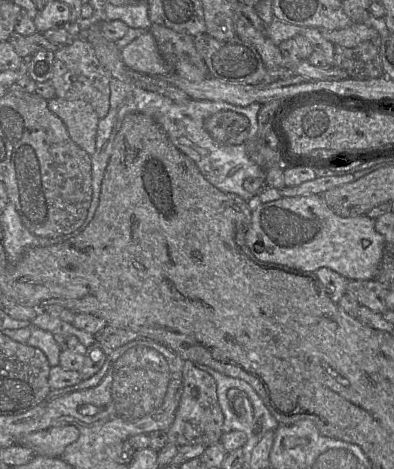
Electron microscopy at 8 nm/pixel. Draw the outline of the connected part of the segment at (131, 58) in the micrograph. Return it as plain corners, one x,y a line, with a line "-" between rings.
146,31
121,49
120,55
128,68
142,74
164,76
173,71
160,54
150,31

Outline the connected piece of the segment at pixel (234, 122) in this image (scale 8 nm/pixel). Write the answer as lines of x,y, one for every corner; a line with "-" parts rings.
222,110
209,116
204,121
204,128
219,144
239,145
247,140
249,120
240,113

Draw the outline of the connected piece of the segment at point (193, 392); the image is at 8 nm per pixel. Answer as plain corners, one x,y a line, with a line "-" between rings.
190,360
183,366
183,390
175,418
167,430
168,443
178,447
200,444
210,446
220,441
224,416
217,397
217,384
209,373
199,369

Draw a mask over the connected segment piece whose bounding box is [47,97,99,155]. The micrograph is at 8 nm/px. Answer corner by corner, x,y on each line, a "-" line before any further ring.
59,97
47,100
47,106
61,119
71,140
89,155
94,154
99,117
92,106
84,100

